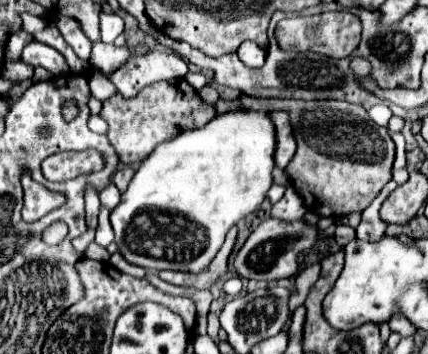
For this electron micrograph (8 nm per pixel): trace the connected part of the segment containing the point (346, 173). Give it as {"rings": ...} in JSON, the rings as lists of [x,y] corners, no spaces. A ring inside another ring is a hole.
{"rings":[[[242,95],[242,103],[246,109],[264,109],[264,111],[280,111],[280,109],[288,109],[290,113],[290,123],[294,127],[294,137],[298,139],[298,151],[294,155],[294,159],[290,161],[290,167],[286,167],[286,173],[290,175],[292,179],[292,185],[296,187],[296,191],[302,195],[304,203],[308,205],[308,211],[310,213],[316,213],[320,217],[342,217],[342,215],[350,215],[350,213],[356,213],[356,211],[364,211],[372,199],[382,191],[382,187],[392,179],[392,163],[394,163],[394,141],[390,139],[388,135],[388,129],[386,127],[378,127],[366,111],[356,111],[354,105],[346,103],[346,101],[336,101],[336,99],[324,99],[324,101],[302,101],[302,99],[256,99],[256,97],[248,97],[248,95]],[[352,119],[358,119],[358,123],[348,123]]]}

